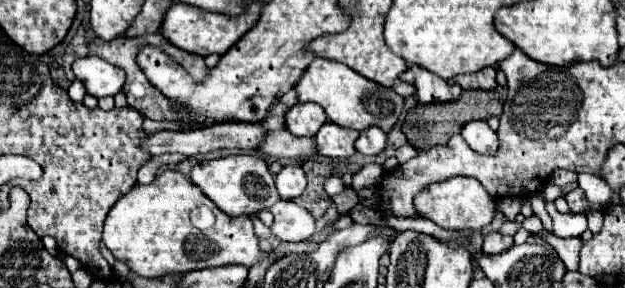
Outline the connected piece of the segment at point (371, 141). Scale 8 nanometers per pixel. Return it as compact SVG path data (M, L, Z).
M369 126L355 140L355 148L361 154L379 154L387 144L387 134L379 126Z

